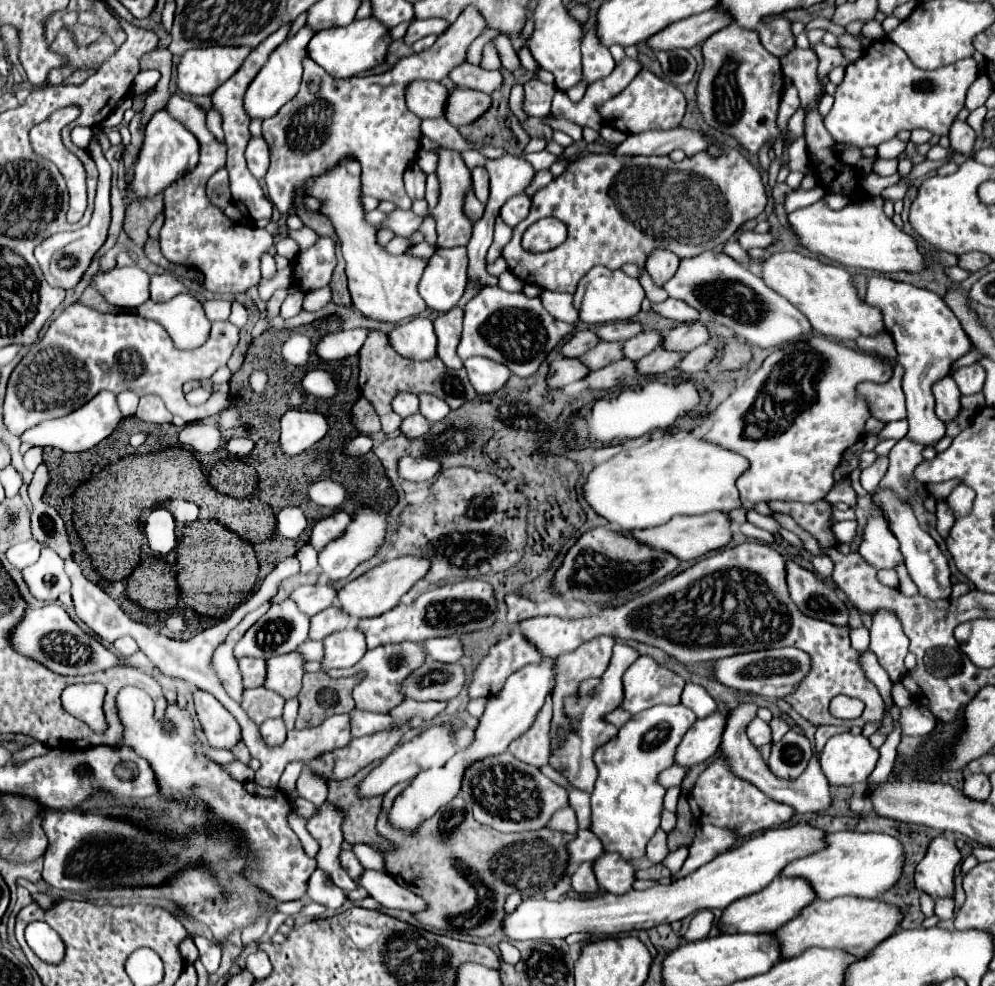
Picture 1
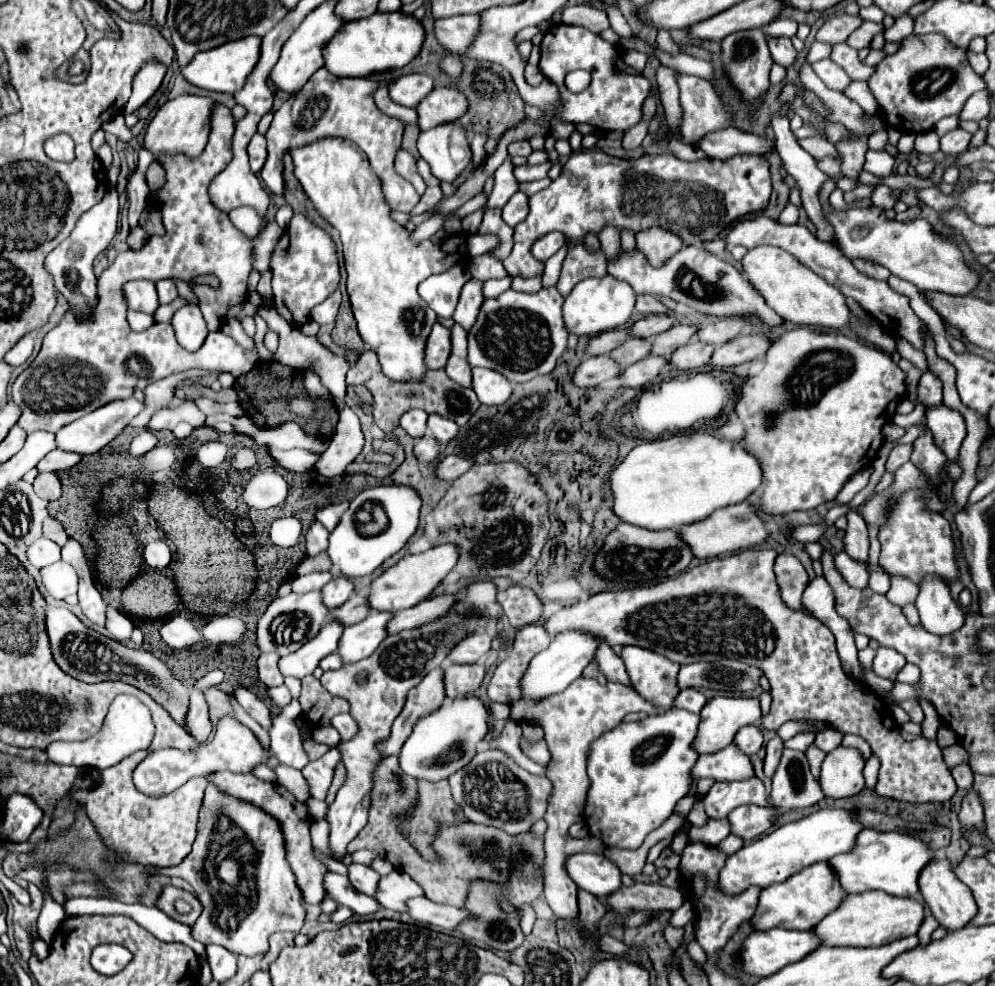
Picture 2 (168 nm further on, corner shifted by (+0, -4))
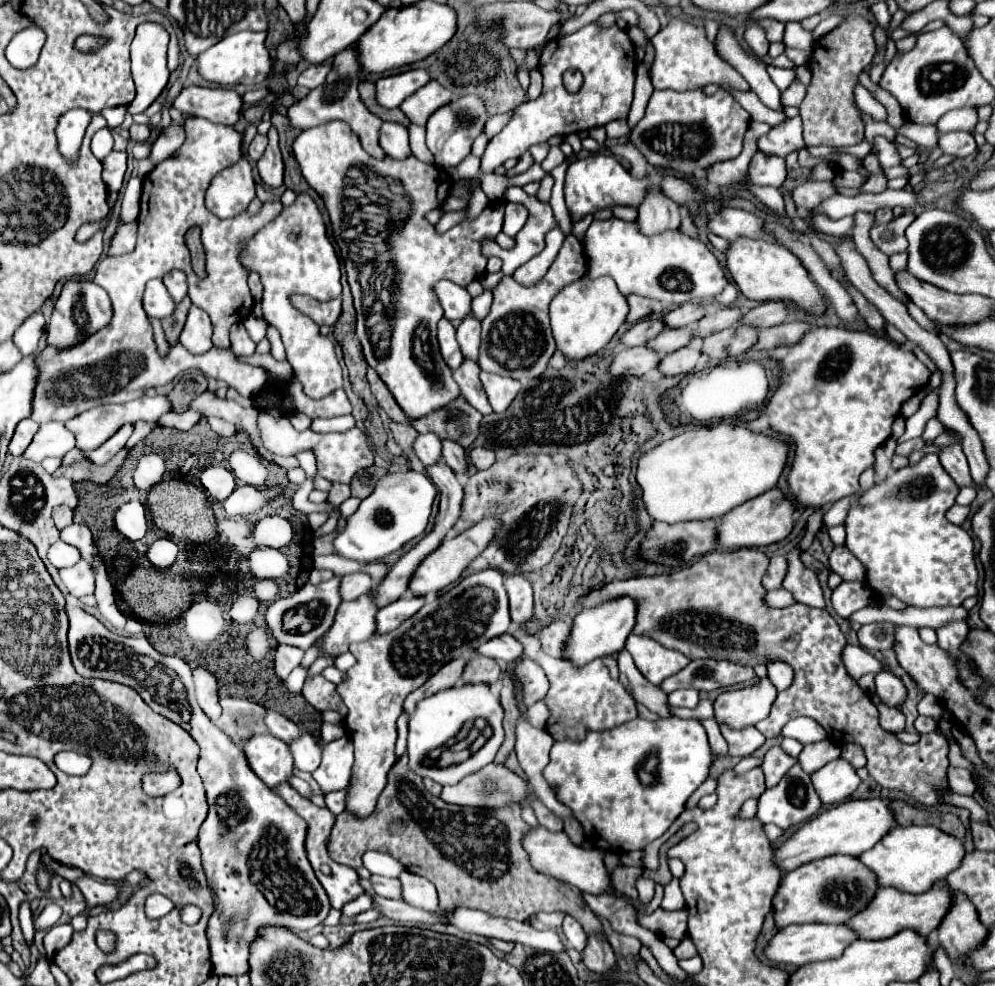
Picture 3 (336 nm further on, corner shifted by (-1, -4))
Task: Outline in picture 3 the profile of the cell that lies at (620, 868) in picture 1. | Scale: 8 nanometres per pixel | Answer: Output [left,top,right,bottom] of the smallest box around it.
[523,825,611,895]

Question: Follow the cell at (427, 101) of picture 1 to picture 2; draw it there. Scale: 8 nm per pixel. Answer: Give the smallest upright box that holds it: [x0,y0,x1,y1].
[388,73,434,107]

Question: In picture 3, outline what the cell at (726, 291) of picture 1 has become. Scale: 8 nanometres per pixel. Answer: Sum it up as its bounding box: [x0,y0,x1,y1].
[585,217,729,305]

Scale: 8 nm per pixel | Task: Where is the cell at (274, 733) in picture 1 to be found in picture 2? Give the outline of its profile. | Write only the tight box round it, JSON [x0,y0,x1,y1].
[270,699,310,769]

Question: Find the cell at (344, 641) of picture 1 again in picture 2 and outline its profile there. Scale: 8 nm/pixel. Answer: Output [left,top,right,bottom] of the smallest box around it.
[338,611,394,663]

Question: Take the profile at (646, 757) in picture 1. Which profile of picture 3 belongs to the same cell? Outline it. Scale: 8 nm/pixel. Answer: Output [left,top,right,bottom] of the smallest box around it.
[543,717,711,851]

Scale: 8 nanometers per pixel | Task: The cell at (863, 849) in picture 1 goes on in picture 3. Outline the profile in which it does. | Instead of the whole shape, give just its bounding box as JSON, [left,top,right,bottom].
[857,827,965,893]

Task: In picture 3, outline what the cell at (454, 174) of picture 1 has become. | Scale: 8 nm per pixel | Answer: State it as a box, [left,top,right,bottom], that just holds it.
[427,95,487,169]

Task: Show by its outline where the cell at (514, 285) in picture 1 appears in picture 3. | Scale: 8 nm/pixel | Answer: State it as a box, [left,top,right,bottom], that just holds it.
[471,289,493,319]

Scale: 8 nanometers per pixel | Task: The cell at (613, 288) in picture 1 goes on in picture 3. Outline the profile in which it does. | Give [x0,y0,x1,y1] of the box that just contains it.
[551,277,629,359]

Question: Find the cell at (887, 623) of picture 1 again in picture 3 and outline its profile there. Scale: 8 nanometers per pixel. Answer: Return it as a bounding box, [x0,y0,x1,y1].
[875,671,905,707]

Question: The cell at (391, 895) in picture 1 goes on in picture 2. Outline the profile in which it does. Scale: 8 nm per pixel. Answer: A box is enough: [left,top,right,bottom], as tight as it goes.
[408,897,472,935]

